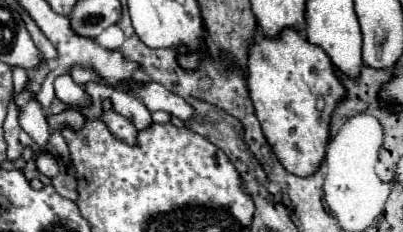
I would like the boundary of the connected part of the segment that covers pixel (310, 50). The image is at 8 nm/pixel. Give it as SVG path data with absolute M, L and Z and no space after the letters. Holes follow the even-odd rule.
M285 29L279 39L261 39L251 47L249 55L249 67L247 67L247 89L249 97L255 107L255 115L261 123L261 129L265 131L265 139L269 139L269 145L273 147L273 153L277 155L279 163L293 175L313 175L327 151L327 143L331 137L331 115L341 103L341 95L345 95L345 87L341 87L341 81L337 75L333 75L335 67L327 53L321 47L311 45L303 35L299 35L293 29ZM323 99L323 107L317 107L317 101Z

